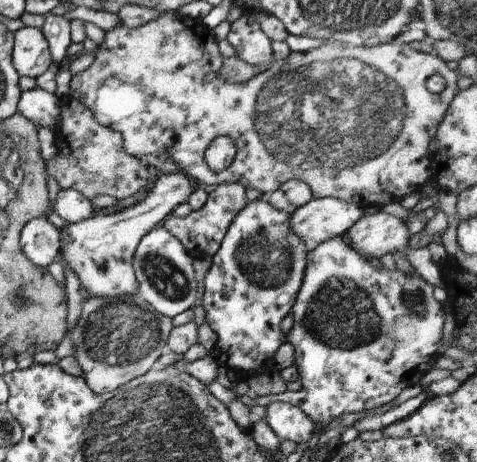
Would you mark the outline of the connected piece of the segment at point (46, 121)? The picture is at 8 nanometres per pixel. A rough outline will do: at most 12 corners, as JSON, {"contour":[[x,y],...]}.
{"contour":[[34,87],[21,91],[17,111],[55,131],[59,99]]}

